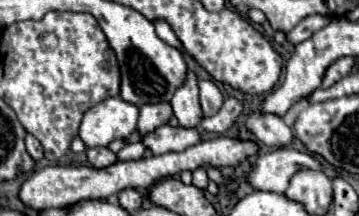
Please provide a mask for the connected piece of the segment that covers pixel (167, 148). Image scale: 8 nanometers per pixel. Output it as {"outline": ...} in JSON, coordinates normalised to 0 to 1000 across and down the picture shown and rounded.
{"outline":[[[457,574],[435,593],[435,611],[396,639],[396,657],[423,694],[423,713],[446,722],[462,704],[507,704],[552,657],[563,657],[557,593],[513,593],[513,583],[474,583]]]}

